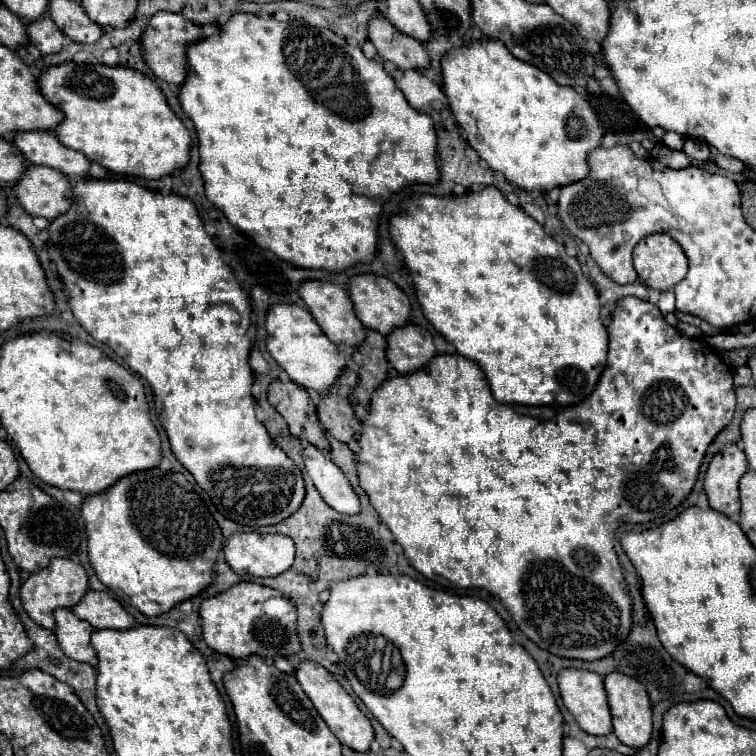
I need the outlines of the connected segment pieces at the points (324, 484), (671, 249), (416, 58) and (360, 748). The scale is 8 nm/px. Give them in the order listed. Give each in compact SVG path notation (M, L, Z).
M306 444L302 448L302 460L306 474L316 484L316 490L320 492L322 500L328 502L334 510L342 514L358 514L360 502L358 496L352 492L346 476L342 470L330 460L330 456L322 450L318 450L312 444Z
M656 232L636 244L634 268L644 284L662 292L684 280L688 272L688 258L672 236Z
M372 16L368 22L368 40L374 44L380 58L396 62L400 70L428 66L428 54L422 42L400 30L396 32L396 28L384 16Z
M304 660L298 664L296 672L294 672L298 684L302 686L302 690L306 692L306 696L312 700L314 708L318 708L318 714L328 722L328 728L332 730L332 734L348 748L356 750L356 752L366 752L370 748L370 742L374 738L374 730L370 720L358 710L356 702L352 700L352 696L340 686L340 682L334 680L334 676L322 668L320 664L314 664L310 660Z

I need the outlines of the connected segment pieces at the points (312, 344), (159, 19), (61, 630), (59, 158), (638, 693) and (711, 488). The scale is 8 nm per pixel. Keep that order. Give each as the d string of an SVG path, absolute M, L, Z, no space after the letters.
M274 304L266 314L266 334L268 354L286 370L290 380L304 388L318 390L320 394L324 394L336 382L338 372L348 362L348 358L344 358L338 352L338 348L316 326L314 318L300 306Z
M156 12L150 18L150 26L146 26L146 30L142 32L142 38L140 38L142 58L148 64L148 68L156 74L156 78L170 82L170 84L182 84L184 74L186 74L184 48L188 42L200 40L200 38L202 38L200 26L190 22L188 18L184 18L180 14L172 14L172 12Z
M58 608L54 612L54 620L56 620L54 632L62 652L72 660L92 662L96 658L96 652L90 644L90 634L94 628L88 622L74 616L74 612L68 608Z
M50 130L16 132L12 144L28 162L54 168L68 176L86 176L90 168L90 162L82 152L62 146Z
M610 672L604 676L604 688L608 694L608 704L612 712L612 726L614 734L622 744L642 748L648 744L652 734L652 710L650 710L650 698L644 690L644 686L638 680L632 680L630 676L624 676L622 672Z
M726 444L724 452L716 452L704 474L704 492L710 508L736 518L740 512L738 480L748 470L746 456L736 444Z

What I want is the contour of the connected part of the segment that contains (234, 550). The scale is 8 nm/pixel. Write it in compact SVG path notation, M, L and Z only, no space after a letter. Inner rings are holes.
M236 532L226 540L224 558L236 574L248 576L278 576L288 570L294 562L294 542L288 536L280 534L260 534L260 532Z

